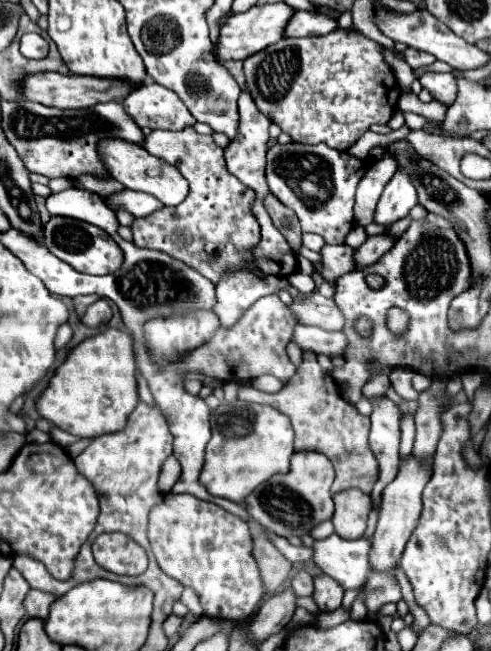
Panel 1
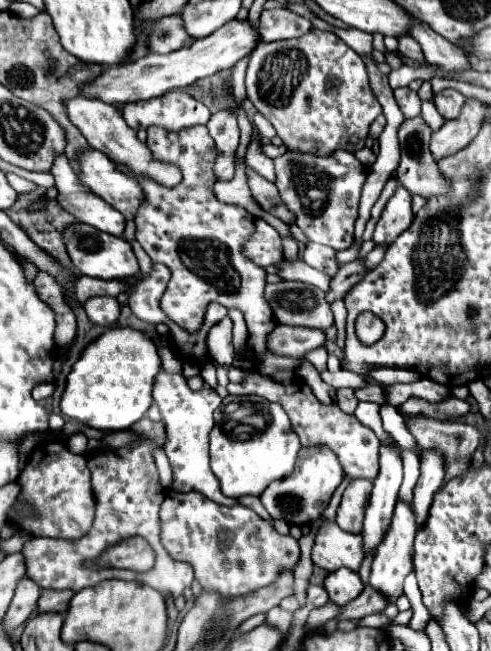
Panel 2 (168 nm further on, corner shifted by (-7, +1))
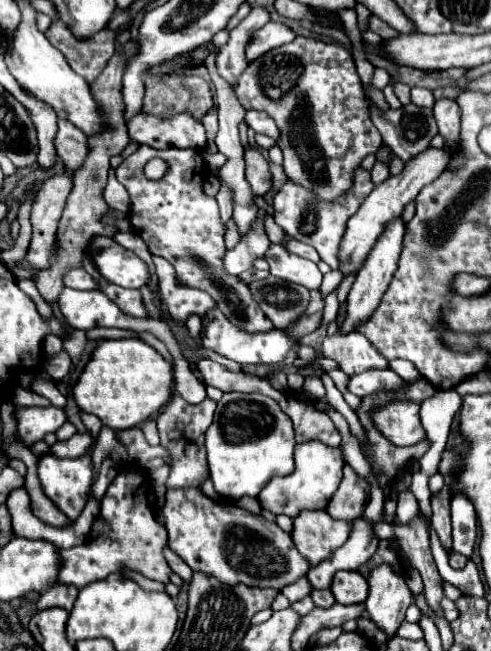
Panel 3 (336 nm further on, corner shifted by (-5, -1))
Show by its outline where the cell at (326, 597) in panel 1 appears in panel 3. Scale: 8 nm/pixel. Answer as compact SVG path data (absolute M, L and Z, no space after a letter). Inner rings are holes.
M337 572L331 592L339 604L361 604L367 600L367 580L357 572Z

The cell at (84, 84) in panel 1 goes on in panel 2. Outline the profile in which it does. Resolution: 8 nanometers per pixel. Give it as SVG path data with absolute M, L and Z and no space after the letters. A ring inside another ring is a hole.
M231 20L223 28L215 30L211 36L195 40L191 48L181 48L177 52L171 52L169 56L147 54L135 62L103 68L99 78L79 88L79 96L95 96L107 104L127 104L127 102L147 100L167 90L189 86L195 80L213 76L219 70L233 68L241 58L249 56L257 44L259 44L259 30L253 28L249 20Z

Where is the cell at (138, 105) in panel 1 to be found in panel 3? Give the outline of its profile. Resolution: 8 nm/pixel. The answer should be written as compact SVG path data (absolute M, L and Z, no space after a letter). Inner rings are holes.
M139 114L127 122L131 140L153 148L197 148L207 146L205 128L189 114L177 114L169 120L161 120L149 114Z

